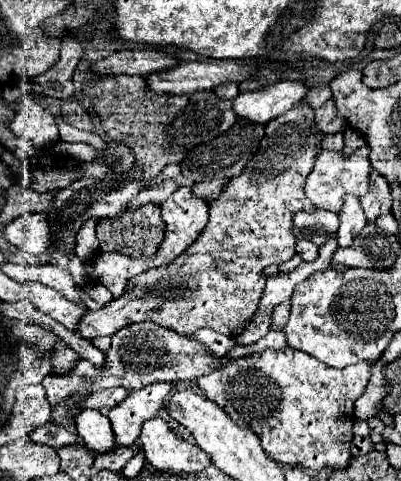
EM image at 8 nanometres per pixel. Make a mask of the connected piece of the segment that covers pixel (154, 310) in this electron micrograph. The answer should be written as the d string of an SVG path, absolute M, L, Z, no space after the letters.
M296 103L290 111L266 123L266 135L262 137L260 147L246 165L244 173L230 179L220 199L210 203L210 221L200 237L168 267L148 269L134 277L120 299L110 301L98 311L88 311L82 317L82 323L78 323L78 333L86 339L114 335L122 327L138 321L154 321L182 335L192 335L202 327L210 327L224 335L236 335L242 331L252 319L252 313L258 309L258 301L264 291L266 279L262 269L272 264L280 265L294 255L296 237L292 233L292 217L298 211L314 211L314 203L310 203L304 195L304 183L312 171L318 151L322 151L322 137L324 135L314 123L314 109L308 103Z

